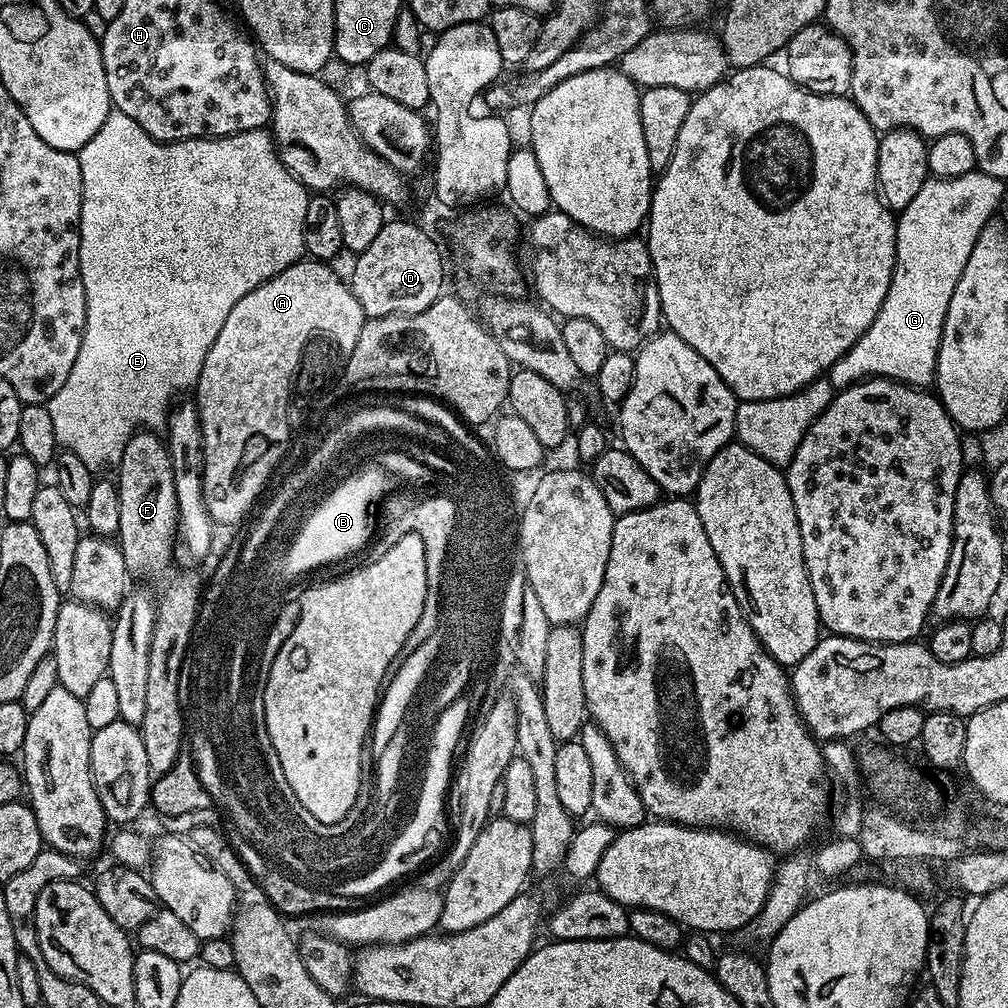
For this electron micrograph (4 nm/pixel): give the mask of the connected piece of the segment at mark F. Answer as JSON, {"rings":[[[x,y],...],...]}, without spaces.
{"rings":[[[141,430],[133,434],[126,442],[126,450],[122,450],[122,458],[118,465],[118,473],[120,477],[115,477],[114,483],[118,490],[118,543],[122,550],[122,558],[126,562],[129,573],[136,574],[141,572],[142,575],[148,576],[151,572],[164,572],[168,568],[168,563],[172,560],[172,543],[175,545],[178,540],[178,529],[180,527],[180,511],[178,510],[178,494],[174,490],[174,474],[172,473],[172,460],[168,456],[168,445],[163,435],[157,434],[152,430]]]}

